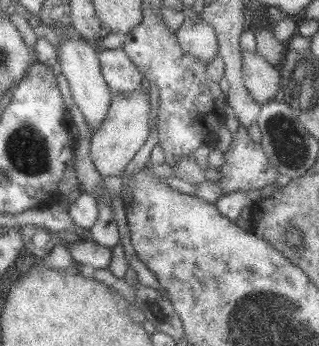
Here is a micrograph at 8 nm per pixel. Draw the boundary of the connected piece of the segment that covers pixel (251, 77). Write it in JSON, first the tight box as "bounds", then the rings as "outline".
{"bounds":[241,51,281,106],"outline":[[[241,51],[244,71],[244,85],[250,95],[262,106],[270,99],[279,98],[281,72],[258,53]]]}

